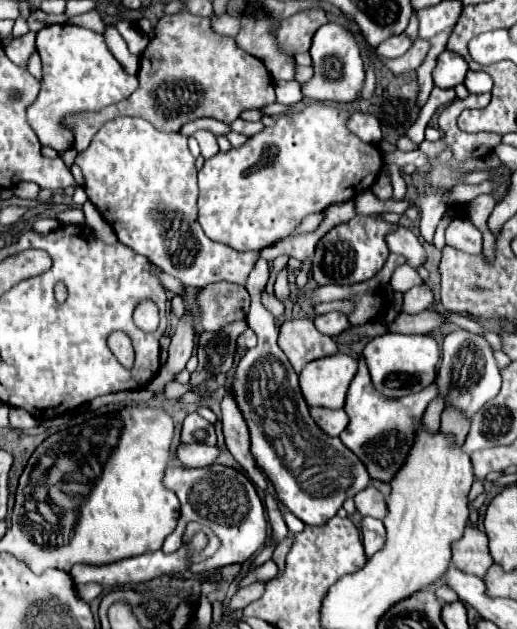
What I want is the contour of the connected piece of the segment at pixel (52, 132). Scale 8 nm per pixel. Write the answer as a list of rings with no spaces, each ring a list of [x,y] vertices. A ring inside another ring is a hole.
[[[71,23],[43,27],[37,33],[37,53],[41,55],[41,61],[43,61],[43,83],[41,83],[41,91],[39,91],[37,99],[27,107],[27,121],[29,121],[31,129],[35,131],[35,135],[39,137],[41,145],[49,145],[59,153],[63,153],[71,145],[71,129],[61,125],[61,121],[65,117],[77,115],[83,111],[97,113],[97,111],[105,109],[107,105],[115,105],[115,103],[127,99],[137,89],[137,77],[127,75],[121,69],[121,65],[117,63],[117,59],[111,55],[103,35],[99,35],[87,27],[79,27],[79,25],[71,25]]]

